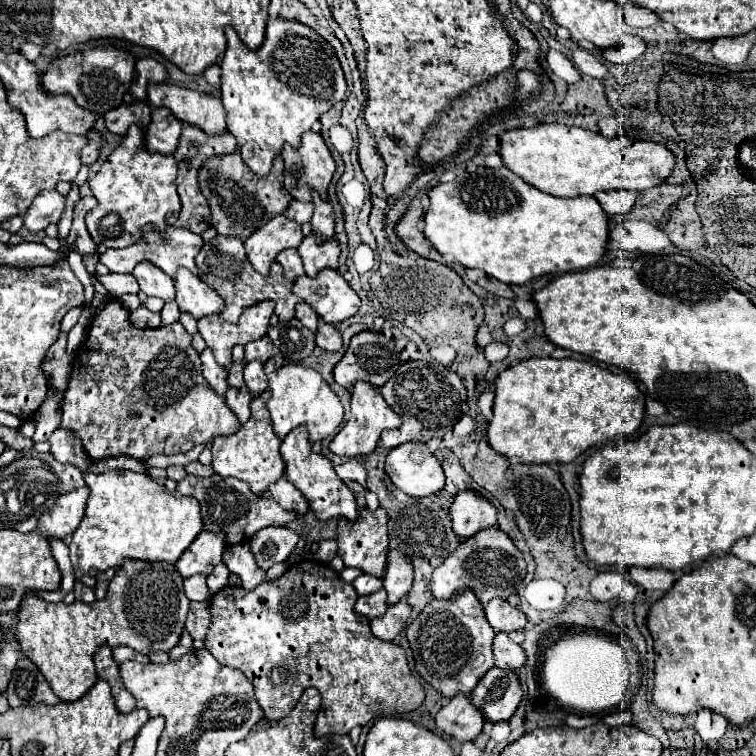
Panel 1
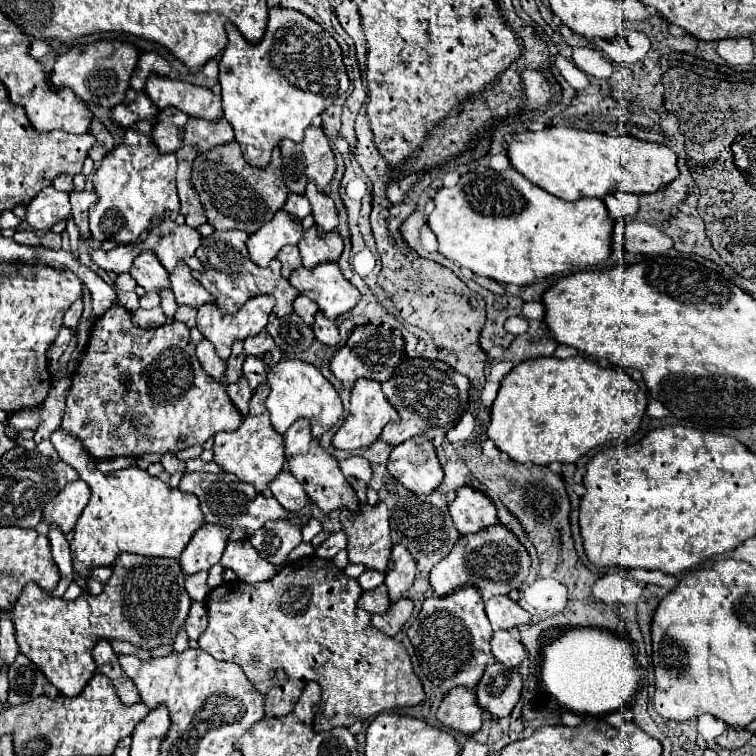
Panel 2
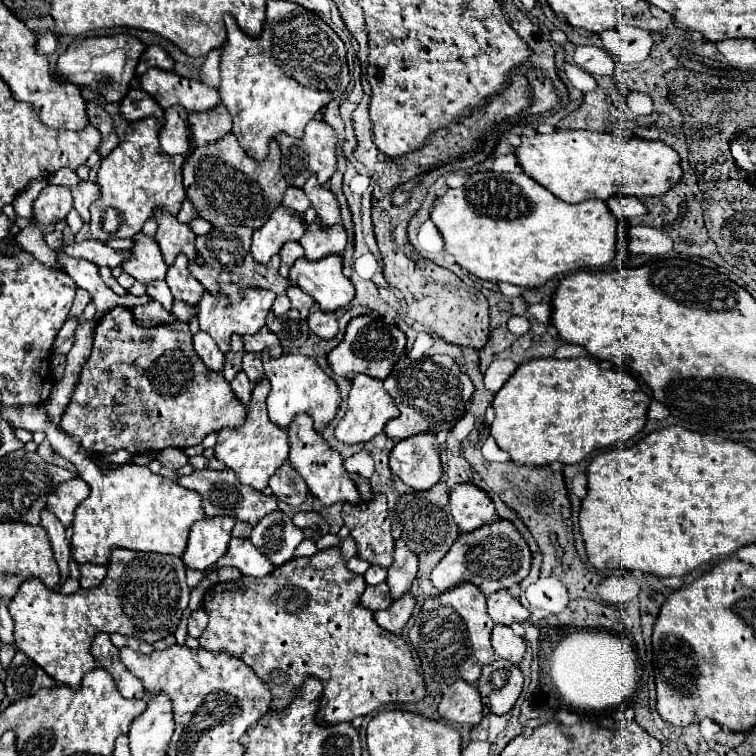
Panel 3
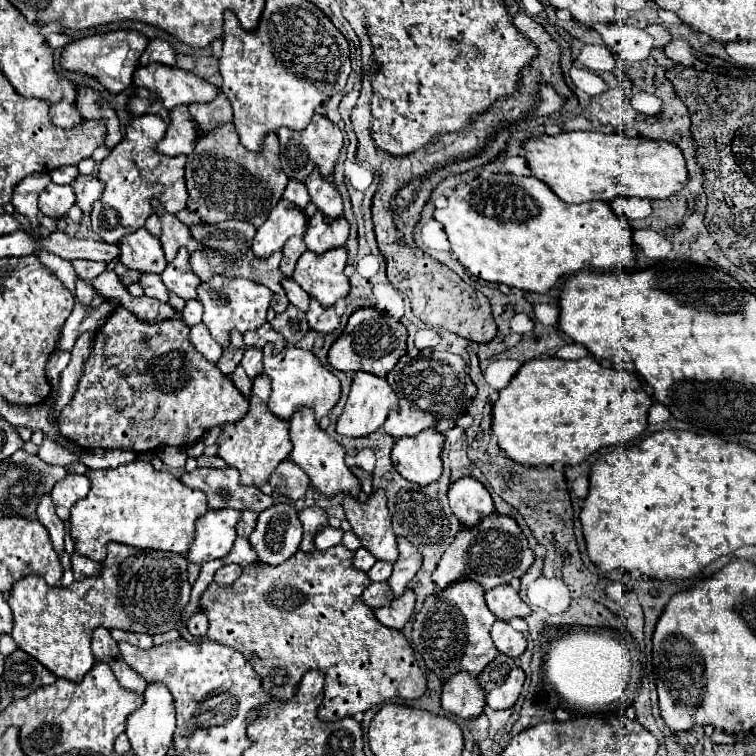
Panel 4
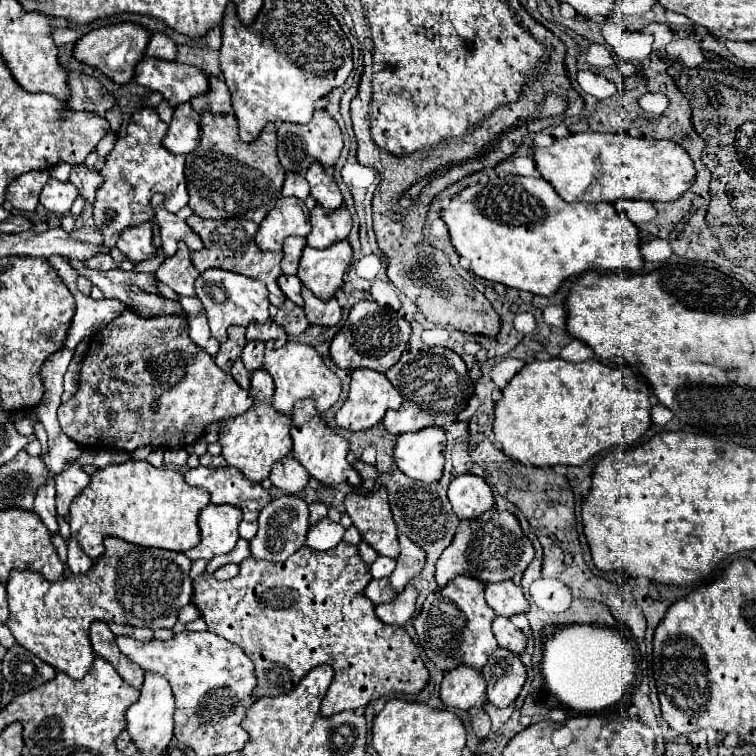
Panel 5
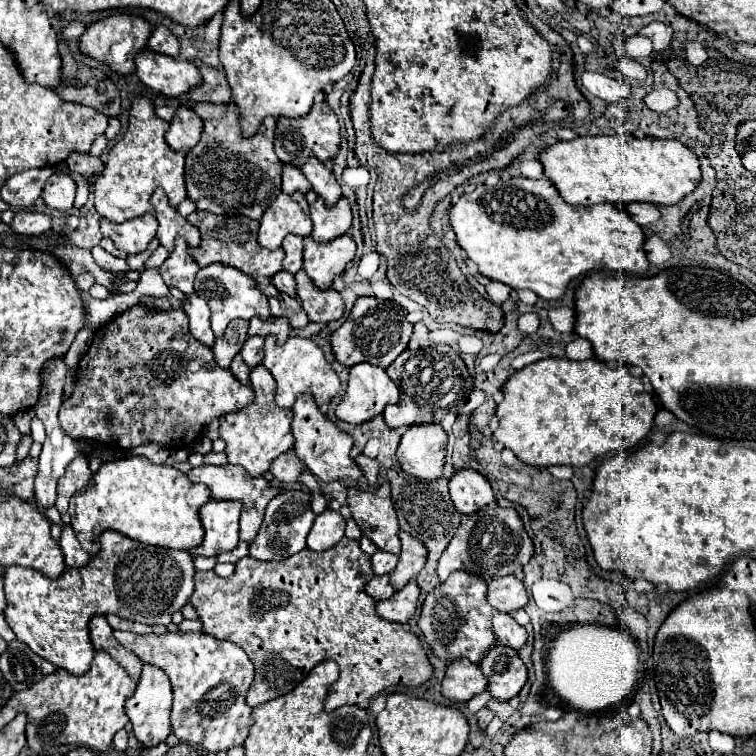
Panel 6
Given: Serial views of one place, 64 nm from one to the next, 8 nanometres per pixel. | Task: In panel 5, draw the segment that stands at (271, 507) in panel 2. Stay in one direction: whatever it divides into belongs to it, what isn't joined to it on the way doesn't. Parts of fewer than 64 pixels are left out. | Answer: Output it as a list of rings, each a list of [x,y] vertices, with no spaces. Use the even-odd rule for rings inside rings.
[[[198,466],[198,468],[190,468],[184,474],[184,480],[190,486],[202,486],[210,492],[210,502],[212,504],[234,504],[242,510],[244,520],[240,522],[240,538],[244,540],[252,540],[252,536],[256,536],[256,520],[260,516],[260,510],[272,500],[270,492],[262,486],[262,484],[254,484],[252,480],[248,480],[246,476],[242,476],[242,472],[234,466],[224,466],[224,468],[206,468],[206,466]]]

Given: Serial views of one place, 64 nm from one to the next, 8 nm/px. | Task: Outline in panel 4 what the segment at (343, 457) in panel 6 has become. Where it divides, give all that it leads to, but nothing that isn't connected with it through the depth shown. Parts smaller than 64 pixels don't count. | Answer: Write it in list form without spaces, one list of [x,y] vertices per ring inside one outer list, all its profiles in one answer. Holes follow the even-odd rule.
[[[296,408],[296,412],[292,414],[290,420],[290,440],[294,444],[292,452],[290,452],[290,460],[296,462],[310,478],[310,482],[324,494],[324,496],[334,496],[338,492],[348,492],[354,498],[360,492],[360,480],[350,472],[350,468],[344,462],[346,450],[340,442],[336,442],[328,432],[324,432],[316,418],[312,408]]]

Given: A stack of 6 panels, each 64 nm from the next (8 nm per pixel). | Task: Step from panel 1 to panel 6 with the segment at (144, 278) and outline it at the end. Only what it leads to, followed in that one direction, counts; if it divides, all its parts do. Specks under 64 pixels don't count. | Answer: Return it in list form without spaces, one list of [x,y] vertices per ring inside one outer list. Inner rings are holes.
[[[144,214],[124,224],[112,224],[112,220],[100,220],[102,236],[112,238],[116,248],[124,250],[126,254],[136,254],[146,250],[148,242],[156,236],[156,228],[158,222],[154,214]]]

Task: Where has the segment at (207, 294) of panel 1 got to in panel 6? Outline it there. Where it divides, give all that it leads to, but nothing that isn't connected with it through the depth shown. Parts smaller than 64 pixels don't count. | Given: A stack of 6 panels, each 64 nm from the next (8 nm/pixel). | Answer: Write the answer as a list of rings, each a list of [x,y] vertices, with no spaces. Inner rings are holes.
[[[182,236],[176,238],[174,252],[160,266],[160,274],[162,274],[164,282],[170,286],[176,286],[184,294],[192,294],[194,292],[194,276],[198,270],[200,270],[200,266],[186,252],[186,240]]]

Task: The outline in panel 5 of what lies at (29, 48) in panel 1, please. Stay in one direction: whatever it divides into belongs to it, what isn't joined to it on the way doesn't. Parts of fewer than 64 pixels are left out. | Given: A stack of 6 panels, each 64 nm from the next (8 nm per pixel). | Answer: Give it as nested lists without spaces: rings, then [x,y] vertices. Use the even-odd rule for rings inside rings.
[[[56,28],[52,32],[52,38],[56,42],[56,46],[62,46],[62,44],[68,44],[68,42],[76,42],[82,34],[76,30],[76,28]]]

